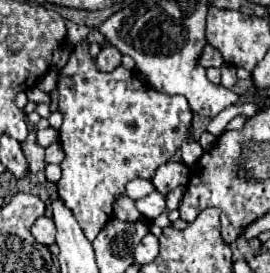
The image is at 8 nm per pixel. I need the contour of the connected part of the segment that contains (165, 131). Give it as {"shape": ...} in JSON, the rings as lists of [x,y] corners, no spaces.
{"shape":[[[87,43],[71,51],[67,65],[59,71],[57,87],[59,111],[65,117],[59,129],[65,159],[57,195],[71,209],[89,241],[111,219],[113,201],[125,193],[125,185],[131,179],[151,179],[157,167],[167,163],[179,147],[187,165],[195,165],[203,153],[199,143],[187,141],[187,127],[193,115],[185,97],[149,89],[125,67],[117,67],[111,73],[97,71]]]}

